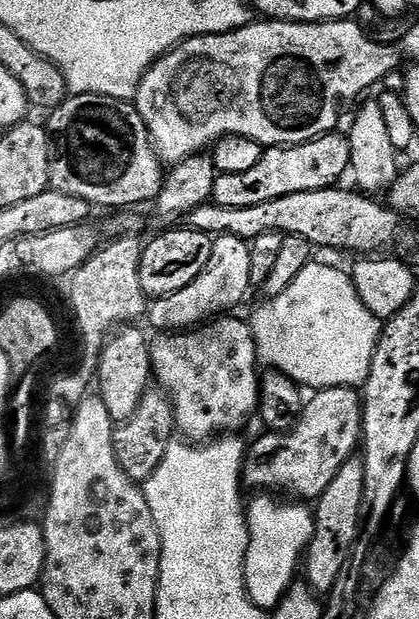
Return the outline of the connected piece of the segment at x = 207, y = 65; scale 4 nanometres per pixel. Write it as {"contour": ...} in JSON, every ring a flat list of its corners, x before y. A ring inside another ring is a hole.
{"contour":[[250,21,247,26,240,27,237,31,228,31,227,33,219,33,218,35,200,35,194,39,186,39,184,43,180,43,178,47,162,55,160,59,154,63,150,71,145,74,143,81,139,85,135,102,137,112,143,117,143,121,149,127,149,137,153,140,153,146,157,148,162,160,166,164,172,165,183,161,192,155,199,155,210,150,212,144,225,135,242,135,243,137,251,137,255,141,259,141,262,148,268,149,278,145,292,145,294,143,306,143,309,139,317,139,321,135,328,135,334,130,333,127,340,121,341,115,337,111,341,111,345,107,345,103,349,103,356,97,357,91,365,91,369,87,369,82,373,79,373,63,369,59,373,59,377,55,377,59,381,63,385,63,389,59,389,51,385,47,380,47,373,39,365,36,365,31,359,24,353,23,357,21,326,21,324,23,291,23,288,21],[309,91,325,91,321,95,321,99,309,100],[329,91,337,91,337,100,332,103,333,95],[309,110,322,111,322,115,309,115,306,119,289,119,285,123,285,127,273,127,273,123,277,123,283,114,289,115,294,111,297,115,305,115]]}

